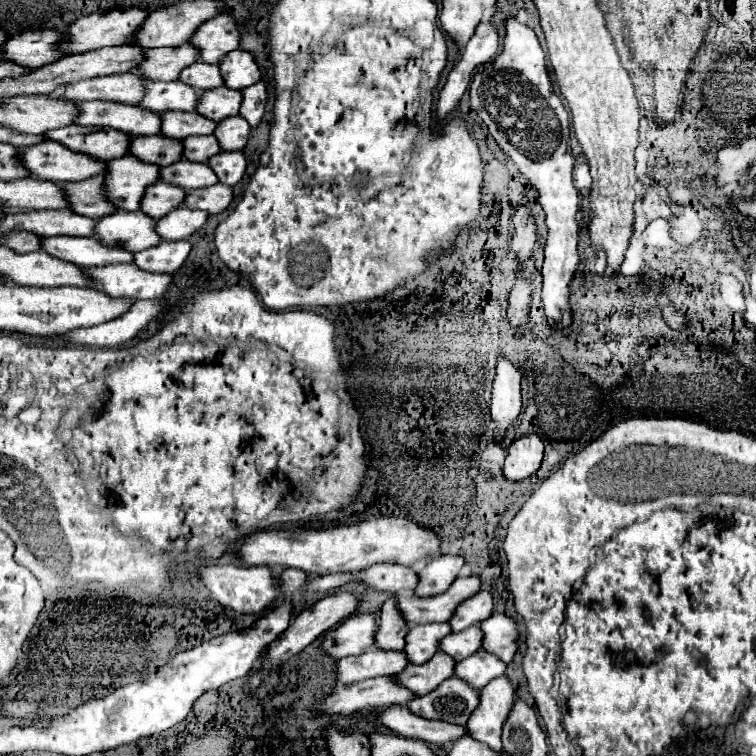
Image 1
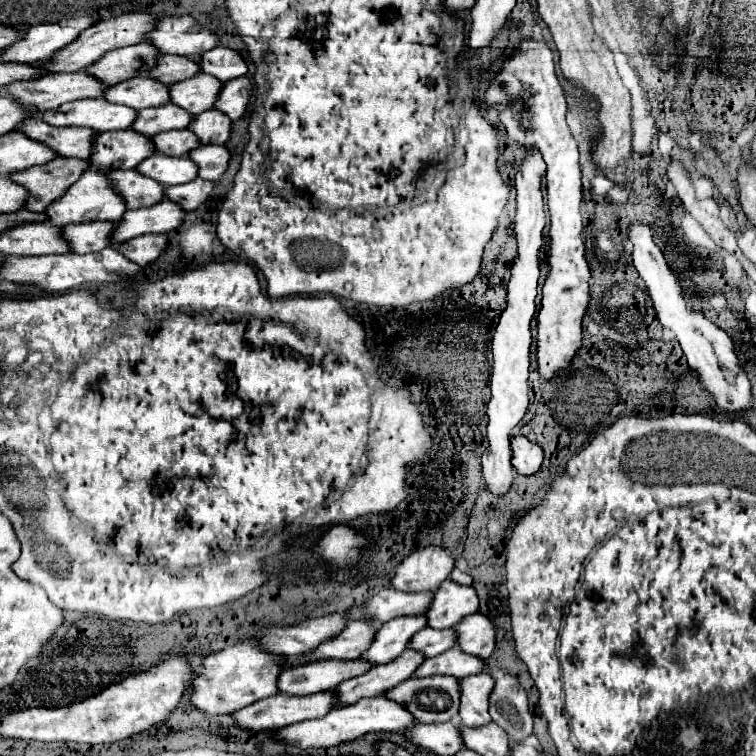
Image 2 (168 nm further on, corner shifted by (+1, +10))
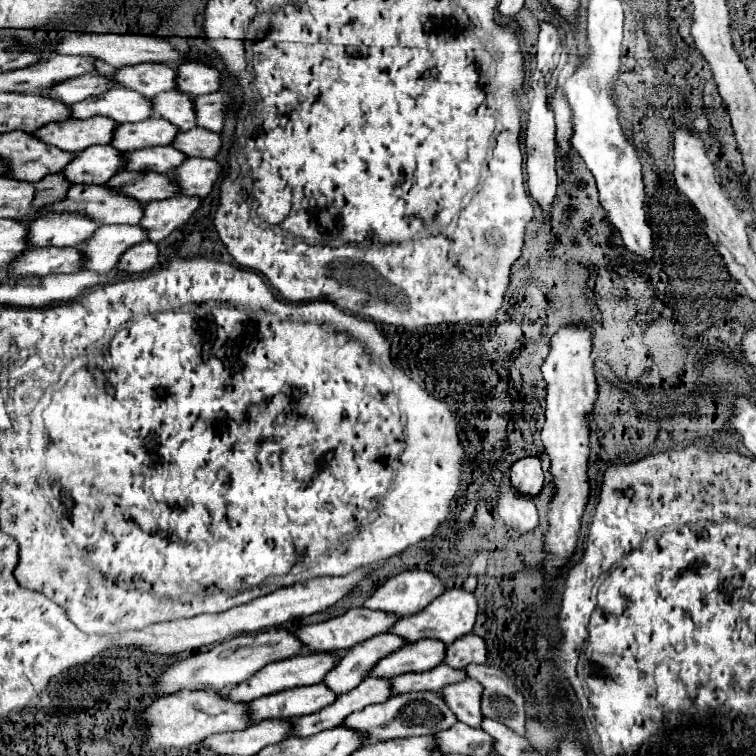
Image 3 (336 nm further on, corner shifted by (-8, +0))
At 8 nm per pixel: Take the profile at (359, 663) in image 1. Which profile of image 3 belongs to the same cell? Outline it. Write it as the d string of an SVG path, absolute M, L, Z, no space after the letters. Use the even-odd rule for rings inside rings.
M312 684L304 688L290 688L270 696L260 696L250 702L254 722L266 718L296 718L318 712L320 708L332 704L336 694L324 684Z

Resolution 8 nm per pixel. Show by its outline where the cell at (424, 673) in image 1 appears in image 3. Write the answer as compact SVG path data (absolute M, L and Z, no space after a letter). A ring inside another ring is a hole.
M366 678L354 690L340 694L334 704L322 708L320 712L300 716L294 722L294 736L312 736L328 728L342 724L352 712L358 712L370 704L384 702L392 696L392 682L388 678Z

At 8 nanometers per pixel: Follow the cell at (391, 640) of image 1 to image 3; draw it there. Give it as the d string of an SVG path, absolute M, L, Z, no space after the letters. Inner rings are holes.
M304 652L304 654L298 654L298 656L292 656L288 660L282 660L282 662L274 662L274 664L268 664L264 666L260 672L256 672L256 676L252 676L250 680L234 686L230 692L228 692L228 698L236 698L240 702L252 702L260 696L266 696L266 694L272 694L272 692L282 692L282 690L288 690L288 688L296 688L296 686L308 686L308 684L318 684L324 680L324 676L338 664L338 652Z

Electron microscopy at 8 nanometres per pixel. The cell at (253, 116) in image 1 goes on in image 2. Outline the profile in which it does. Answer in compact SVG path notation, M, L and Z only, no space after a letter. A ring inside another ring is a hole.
M233 78L231 82L225 82L221 86L221 92L215 102L215 110L223 112L231 120L239 120L245 112L245 106L251 98L251 82L249 78Z

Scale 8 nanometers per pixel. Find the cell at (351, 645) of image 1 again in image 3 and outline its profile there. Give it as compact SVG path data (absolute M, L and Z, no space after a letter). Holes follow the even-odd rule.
M268 630L268 632L258 632L258 634L246 634L246 636L236 636L230 640L224 640L216 644L212 650L194 654L186 660L180 660L172 664L160 678L158 678L158 696L166 696L172 692L178 692L182 688L212 688L212 690L226 690L228 686L236 686L250 676L254 676L258 670L262 670L266 664L272 664L276 660L286 660L290 656L300 654L304 644L296 640L296 636L288 630Z

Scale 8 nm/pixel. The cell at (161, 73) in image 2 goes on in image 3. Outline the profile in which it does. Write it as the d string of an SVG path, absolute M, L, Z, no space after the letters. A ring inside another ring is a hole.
M150 62L120 68L114 74L114 78L122 86L140 92L146 98L154 98L160 92L174 90L176 88L176 76L178 76L176 68L172 68L168 64L150 64Z

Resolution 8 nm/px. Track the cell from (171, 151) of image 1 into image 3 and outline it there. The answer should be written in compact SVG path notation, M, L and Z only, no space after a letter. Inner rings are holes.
M98 144L80 152L64 168L64 176L72 184L108 184L112 176L124 170L124 162L124 152L116 152L112 144Z

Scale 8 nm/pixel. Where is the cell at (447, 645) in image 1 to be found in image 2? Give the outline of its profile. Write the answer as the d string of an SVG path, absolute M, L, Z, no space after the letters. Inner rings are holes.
M423 628L411 638L411 644L407 644L407 648L421 652L425 658L443 654L445 650L449 650L453 646L455 646L455 630L453 628L447 628L447 630Z

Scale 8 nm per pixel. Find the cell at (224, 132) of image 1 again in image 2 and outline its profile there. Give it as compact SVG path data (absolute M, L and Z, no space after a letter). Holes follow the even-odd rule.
M211 108L203 114L197 114L187 130L191 130L201 144L225 144L231 132L231 120L219 110Z

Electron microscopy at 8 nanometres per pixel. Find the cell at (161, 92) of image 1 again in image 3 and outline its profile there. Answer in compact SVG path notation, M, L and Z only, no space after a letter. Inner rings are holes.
M112 88L104 96L92 96L78 104L72 104L74 118L90 118L90 116L108 116L118 124L124 122L140 122L152 116L152 102L130 88Z

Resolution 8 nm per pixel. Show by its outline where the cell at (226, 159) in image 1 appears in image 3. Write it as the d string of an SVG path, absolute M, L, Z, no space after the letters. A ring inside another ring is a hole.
M188 158L172 176L178 180L182 194L208 196L214 184L224 176L224 168L210 158Z

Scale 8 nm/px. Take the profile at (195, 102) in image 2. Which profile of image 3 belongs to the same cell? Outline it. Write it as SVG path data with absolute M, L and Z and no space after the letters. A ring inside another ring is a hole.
M170 90L170 92L162 92L160 96L156 96L152 104L154 104L154 112L160 118L176 124L180 132L186 132L196 126L196 106L194 106L192 96L180 90Z

